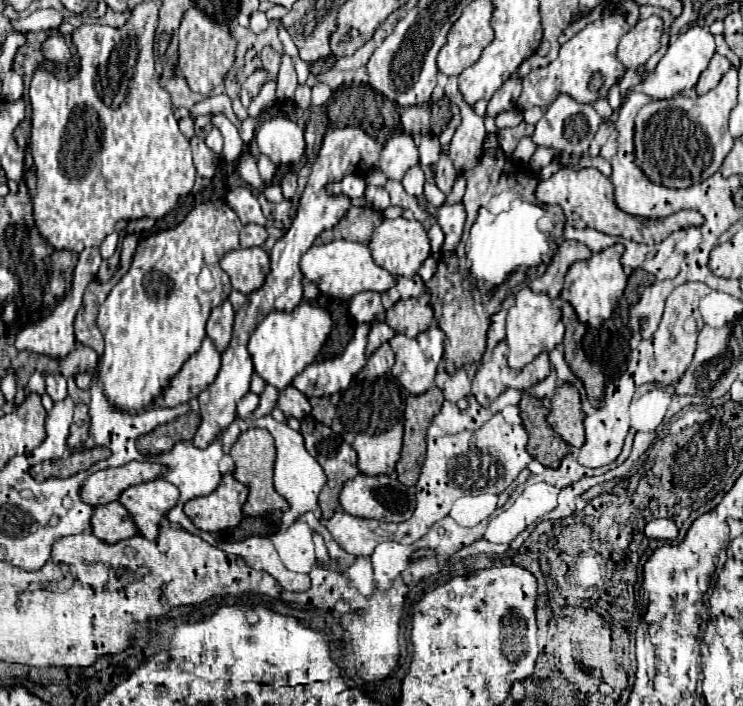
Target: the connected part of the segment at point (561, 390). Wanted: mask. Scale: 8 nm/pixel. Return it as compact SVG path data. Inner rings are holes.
M560 383L550 397L550 403L548 423L568 445L580 449L584 445L584 413L580 409L578 389L570 383Z

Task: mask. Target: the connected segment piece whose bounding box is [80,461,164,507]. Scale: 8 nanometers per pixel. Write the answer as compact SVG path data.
M130 461L120 467L102 469L86 477L86 481L80 487L80 497L84 503L90 503L92 507L106 505L116 501L124 489L144 481L152 481L162 473L164 473L164 467L150 461L144 461L144 463Z

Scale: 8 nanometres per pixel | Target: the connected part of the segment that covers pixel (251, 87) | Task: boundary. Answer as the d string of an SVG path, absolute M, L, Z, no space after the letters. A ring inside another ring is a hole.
M264 69L254 71L254 73L244 81L242 91L240 91L240 99L242 99L242 105L244 105L244 107L248 107L248 105L250 105L252 97L256 97L256 95L258 95L260 87L262 87L266 81L268 81L268 75L266 75L266 71L264 71Z

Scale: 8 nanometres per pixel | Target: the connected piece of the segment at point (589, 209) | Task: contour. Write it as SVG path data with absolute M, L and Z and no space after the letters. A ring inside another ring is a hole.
M560 169L546 181L538 181L538 187L534 191L536 199L544 205L560 205L566 223L572 227L590 227L596 231L602 231L606 235L618 235L624 239L632 239L638 243L660 243L666 239L670 233L686 227L698 227L704 223L704 217L698 211L678 211L674 215L662 217L662 219L642 219L628 215L620 211L612 199L612 183L608 177L604 177L598 169L580 169L580 171L570 171L570 169Z

